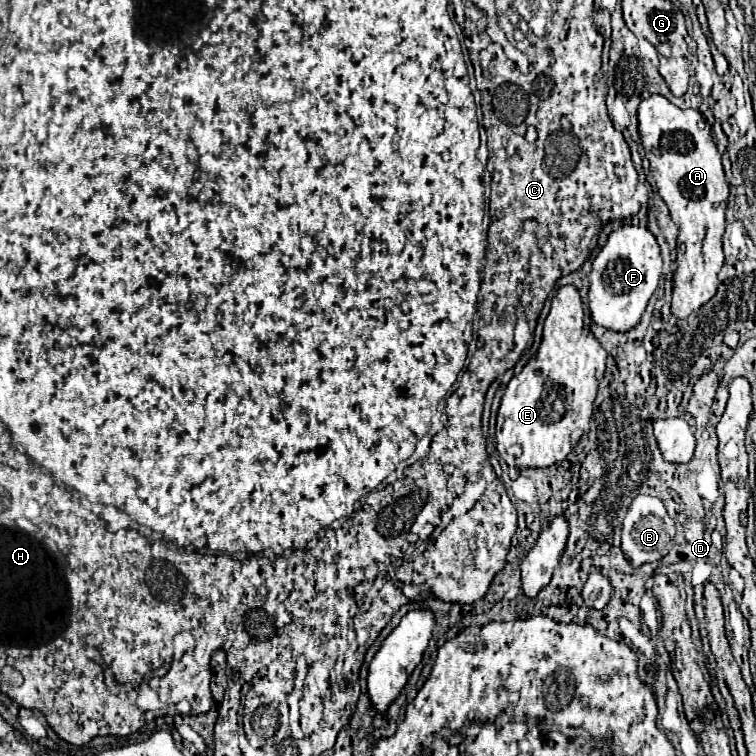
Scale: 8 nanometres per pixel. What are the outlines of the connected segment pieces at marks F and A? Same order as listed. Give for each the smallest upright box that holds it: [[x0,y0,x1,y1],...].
[[589,225,661,331],[639,95,729,319]]

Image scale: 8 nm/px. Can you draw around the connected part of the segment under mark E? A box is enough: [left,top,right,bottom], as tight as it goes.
[495,287,605,467]

